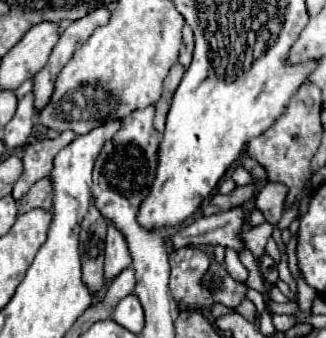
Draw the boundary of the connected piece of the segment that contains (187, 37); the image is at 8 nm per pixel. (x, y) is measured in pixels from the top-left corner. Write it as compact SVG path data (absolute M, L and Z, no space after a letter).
M184 25L182 37L184 37L184 41L182 41L182 49L180 49L180 63L184 67L188 67L192 61L192 51L194 51L194 37L192 37L192 29L188 25Z

